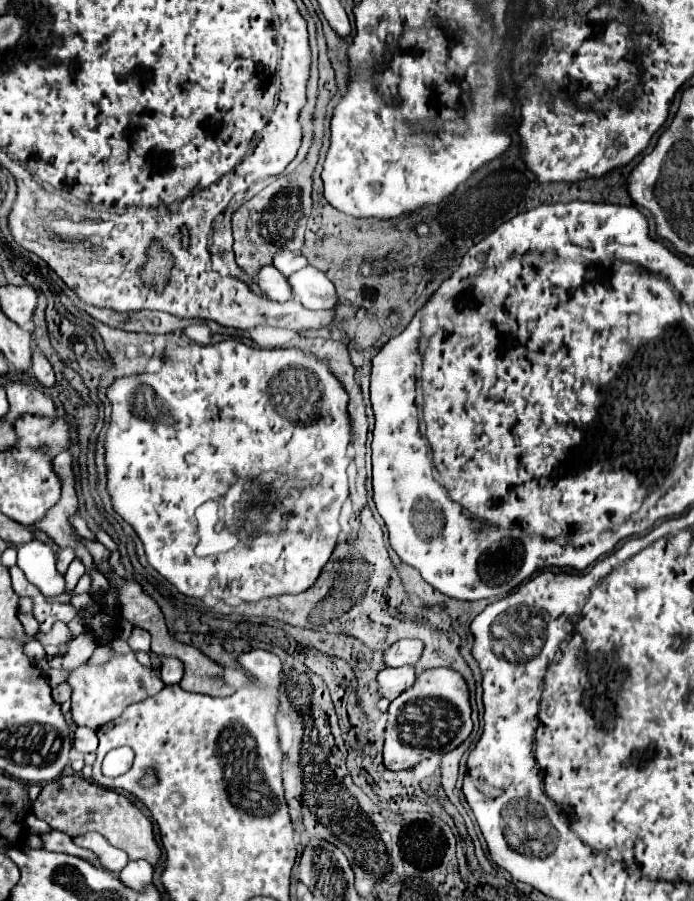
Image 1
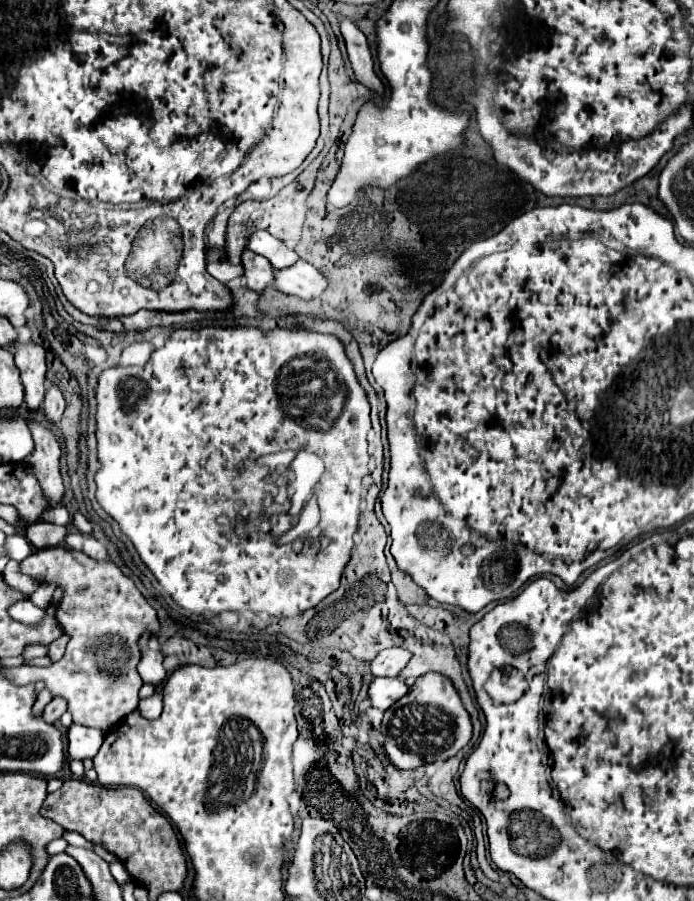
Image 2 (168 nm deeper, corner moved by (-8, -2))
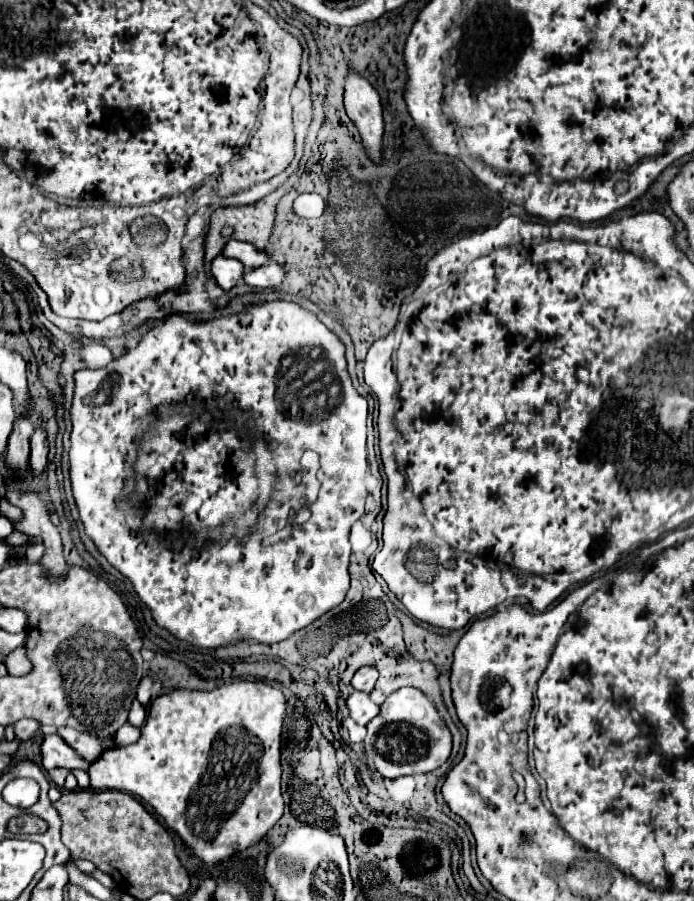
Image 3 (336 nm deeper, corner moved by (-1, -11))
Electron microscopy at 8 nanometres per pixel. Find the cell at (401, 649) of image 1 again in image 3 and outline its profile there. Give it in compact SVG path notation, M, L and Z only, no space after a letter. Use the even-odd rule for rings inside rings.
M362 666L362 668L352 676L350 686L352 686L354 690L360 690L360 692L372 692L376 680L378 680L376 668L372 668L372 666Z

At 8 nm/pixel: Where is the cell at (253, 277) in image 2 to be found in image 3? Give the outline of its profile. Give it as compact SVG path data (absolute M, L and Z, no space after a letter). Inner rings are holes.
M216 256L210 264L210 274L222 290L230 290L244 274L244 266L238 260Z

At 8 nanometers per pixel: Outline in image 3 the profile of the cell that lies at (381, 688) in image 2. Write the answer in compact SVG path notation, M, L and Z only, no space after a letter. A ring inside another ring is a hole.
M352 692L346 700L346 706L348 706L350 718L360 726L366 726L372 720L372 716L378 714L378 704L374 704L370 700L370 694L366 692Z

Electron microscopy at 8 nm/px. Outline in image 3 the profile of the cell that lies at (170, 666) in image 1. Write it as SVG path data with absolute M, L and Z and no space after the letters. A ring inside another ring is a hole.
M124 724L118 732L116 732L116 738L114 738L114 746L116 748L122 748L122 746L128 746L132 742L136 742L140 736L140 728L134 728L132 724Z

